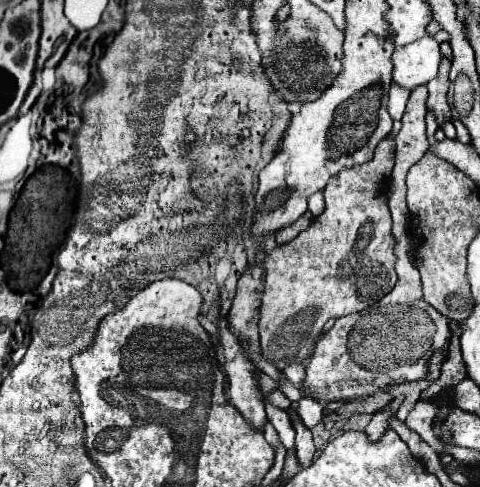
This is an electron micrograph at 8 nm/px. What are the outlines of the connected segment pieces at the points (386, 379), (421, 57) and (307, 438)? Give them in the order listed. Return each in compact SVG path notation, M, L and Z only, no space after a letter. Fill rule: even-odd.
M418 87L414 93L410 93L406 113L402 117L402 129L396 137L396 165L388 187L388 205L394 221L392 235L396 239L394 255L398 283L386 297L382 297L382 301L378 301L378 305L336 319L332 329L318 339L314 353L310 355L310 363L306 365L306 377L300 389L306 397L320 403L360 399L404 381L424 379L428 377L428 363L432 355L444 353L452 337L448 319L422 299L422 283L412 255L410 213L406 205L408 169L418 163L430 147L424 121L426 97L426 87Z
M422 37L410 45L396 47L392 55L392 83L412 91L418 85L426 85L438 73L440 49L432 37Z
M287 409L286 411L289 414L296 431L295 445L297 459L301 467L306 468L313 462L314 453L316 451L312 433L310 429L303 424L297 412L292 411L291 409Z

